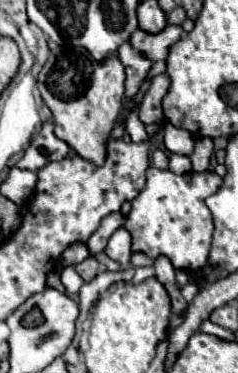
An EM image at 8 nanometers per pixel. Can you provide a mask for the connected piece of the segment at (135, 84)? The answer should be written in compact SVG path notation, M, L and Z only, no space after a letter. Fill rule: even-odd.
M122 44L118 50L118 58L126 68L126 102L132 102L136 98L136 94L140 92L142 82L146 80L152 62L146 62L146 58L142 58L142 54L134 54L134 48L130 48L130 44Z

